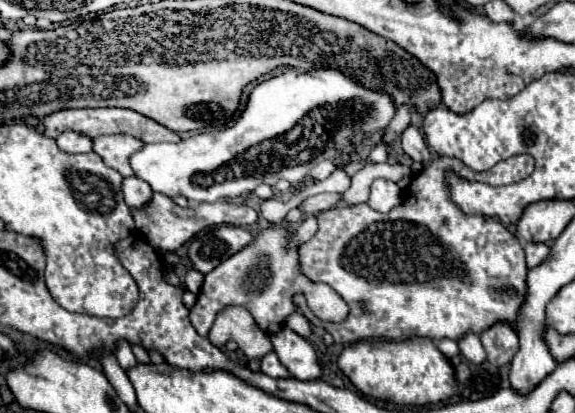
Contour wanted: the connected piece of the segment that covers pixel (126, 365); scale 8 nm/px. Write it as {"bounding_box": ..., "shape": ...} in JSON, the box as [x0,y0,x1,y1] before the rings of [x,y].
{"bounding_box":[115,342,137,370],"shape":[[[119,342],[119,344],[117,344],[115,356],[117,356],[117,362],[119,362],[119,366],[121,366],[123,370],[129,370],[129,368],[137,366],[137,360],[135,360],[135,356],[133,356],[133,352],[131,352],[131,346],[129,346],[127,342]]]}

